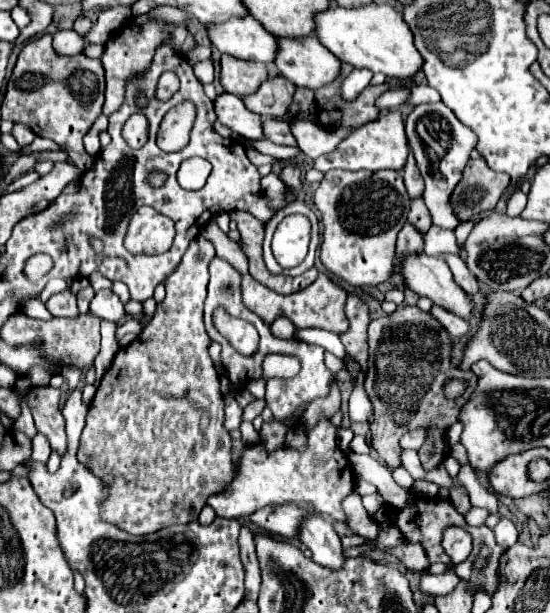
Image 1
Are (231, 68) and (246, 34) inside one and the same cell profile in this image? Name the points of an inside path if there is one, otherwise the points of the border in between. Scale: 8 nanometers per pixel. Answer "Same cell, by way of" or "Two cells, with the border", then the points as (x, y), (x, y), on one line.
Two cells, with the border (222, 54), (231, 55), (232, 57), (235, 57), (239, 60), (259, 62), (259, 64), (266, 65), (266, 67), (269, 68), (271, 72)

